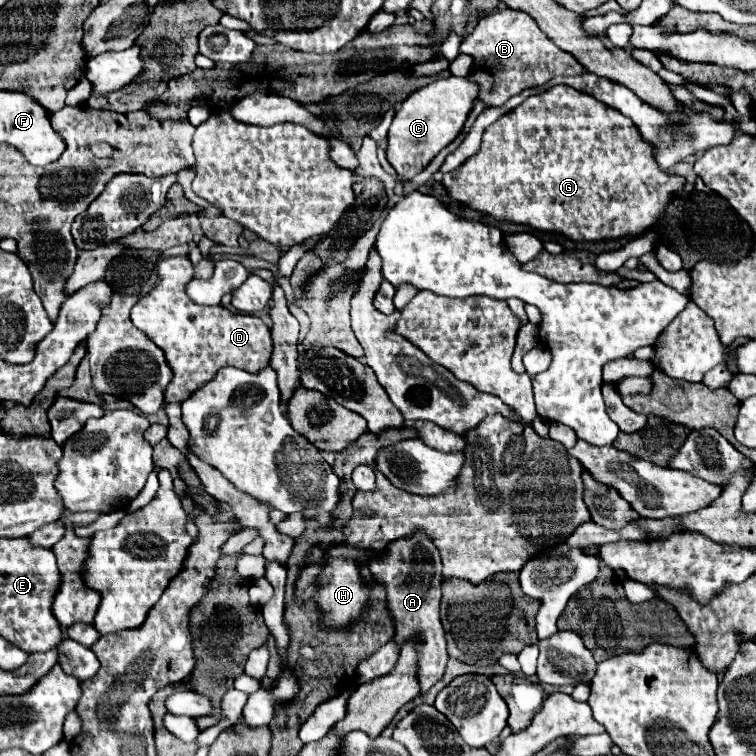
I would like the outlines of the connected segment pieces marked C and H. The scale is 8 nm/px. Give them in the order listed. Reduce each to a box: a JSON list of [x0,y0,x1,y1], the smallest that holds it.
[[386,77,478,179],[314,559,370,629]]

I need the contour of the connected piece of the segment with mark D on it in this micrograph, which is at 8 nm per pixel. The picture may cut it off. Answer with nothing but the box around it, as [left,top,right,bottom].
[130,257,272,403]

